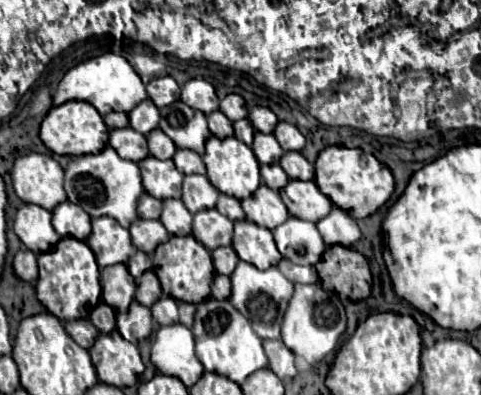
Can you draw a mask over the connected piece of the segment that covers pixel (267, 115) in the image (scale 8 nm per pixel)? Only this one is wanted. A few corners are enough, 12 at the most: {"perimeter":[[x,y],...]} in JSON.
{"perimeter":[[252,107],[248,119],[260,133],[278,123],[268,107]]}

